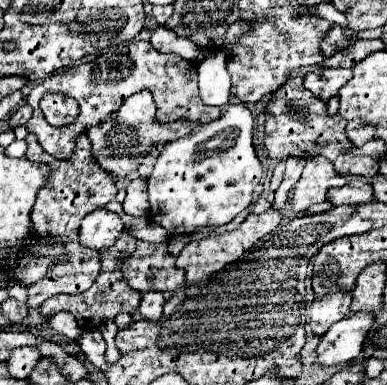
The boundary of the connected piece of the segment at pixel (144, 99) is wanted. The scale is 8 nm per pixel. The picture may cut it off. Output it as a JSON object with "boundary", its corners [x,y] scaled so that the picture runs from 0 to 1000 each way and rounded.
{"boundary":[[[362,236],[346,252],[336,252],[310,278],[310,288],[289,299],[289,309],[279,309],[264,325],[248,325],[248,330],[222,340],[233,366],[238,366],[238,397],[253,418],[253,429],[269,444],[279,444],[295,460],[320,460],[336,444],[357,439],[357,429],[372,418],[372,408],[393,387],[393,377],[465,361],[465,356],[496,345],[512,330],[512,319],[491,319],[491,314],[403,319],[398,294],[403,294],[403,273],[398,273],[393,242],[388,236]]]}

